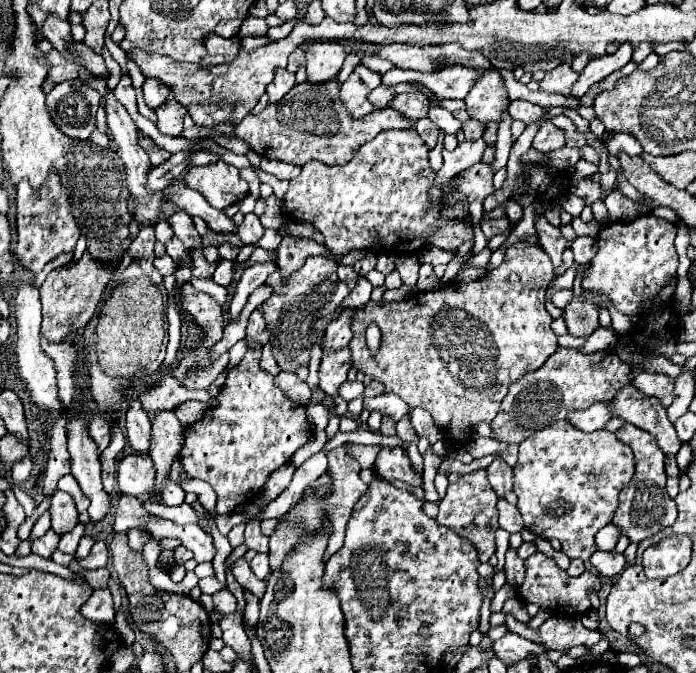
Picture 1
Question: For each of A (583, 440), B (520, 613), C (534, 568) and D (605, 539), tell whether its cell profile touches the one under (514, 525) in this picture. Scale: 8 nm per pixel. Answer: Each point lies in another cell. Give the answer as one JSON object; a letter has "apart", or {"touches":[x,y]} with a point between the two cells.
{"A":{"touches":[521,515]},"B":"apart","C":"apart","D":"apart"}

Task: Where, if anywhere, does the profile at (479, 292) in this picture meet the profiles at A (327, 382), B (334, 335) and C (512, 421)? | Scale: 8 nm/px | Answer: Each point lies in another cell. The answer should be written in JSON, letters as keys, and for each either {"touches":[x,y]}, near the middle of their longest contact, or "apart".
{"A":{"touches":[351,355]},"B":{"touches":[351,327]},"C":{"touches":[518,379]}}

